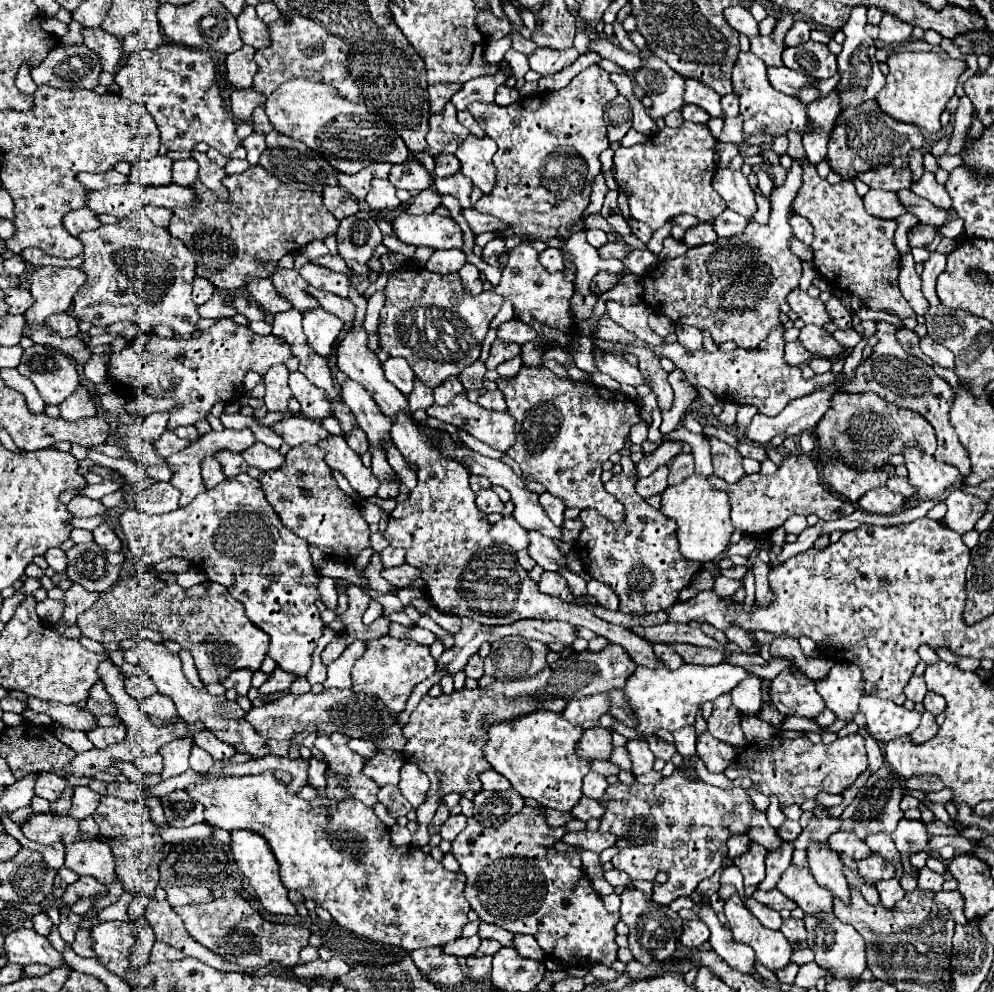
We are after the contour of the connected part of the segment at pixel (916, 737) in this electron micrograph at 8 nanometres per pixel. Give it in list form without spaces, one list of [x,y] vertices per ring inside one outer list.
[[[924,712],[924,714],[922,714],[922,722],[920,722],[918,730],[914,730],[914,732],[910,734],[910,738],[912,738],[916,744],[920,744],[920,742],[926,742],[928,738],[936,736],[936,732],[938,732],[936,716],[934,716],[934,714],[930,714],[930,712]]]

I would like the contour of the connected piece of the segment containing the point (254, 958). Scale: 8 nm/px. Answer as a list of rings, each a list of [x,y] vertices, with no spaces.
[[[214,888],[212,892],[216,898],[212,904],[190,904],[182,908],[174,908],[174,912],[182,918],[186,930],[196,942],[206,946],[208,950],[214,950],[220,956],[228,956],[228,960],[234,960],[246,972],[252,972],[258,966],[264,966],[266,962],[276,962],[288,968],[298,964],[300,950],[308,946],[308,938],[310,938],[308,928],[292,926],[292,924],[274,924],[264,920],[234,890]]]

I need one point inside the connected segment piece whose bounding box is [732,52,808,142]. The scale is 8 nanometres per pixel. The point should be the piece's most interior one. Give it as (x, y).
(767, 113)

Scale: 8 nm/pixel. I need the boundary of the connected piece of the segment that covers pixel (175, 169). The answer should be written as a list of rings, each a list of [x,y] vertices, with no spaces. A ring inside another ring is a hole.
[[[194,158],[190,160],[178,160],[172,166],[172,176],[174,182],[180,186],[192,186],[194,182],[198,182],[198,164]]]

